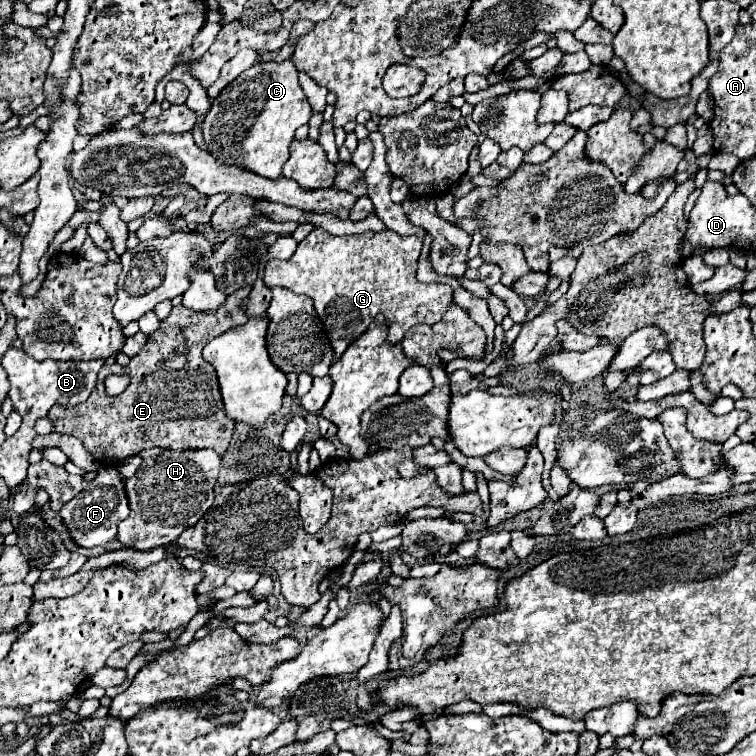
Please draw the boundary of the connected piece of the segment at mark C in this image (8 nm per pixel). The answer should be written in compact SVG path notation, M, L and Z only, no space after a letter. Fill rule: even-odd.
M291 60L257 62L241 72L213 100L203 120L203 140L209 152L223 164L235 164L269 180L279 180L289 156L289 144L299 126L307 124L311 104L297 82L297 68Z

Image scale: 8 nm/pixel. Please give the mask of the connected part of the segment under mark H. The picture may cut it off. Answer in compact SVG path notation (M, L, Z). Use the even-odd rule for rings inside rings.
M165 450L157 458L145 458L141 468L125 482L131 516L119 524L117 538L129 548L151 550L175 542L181 532L211 508L221 456L215 450Z

